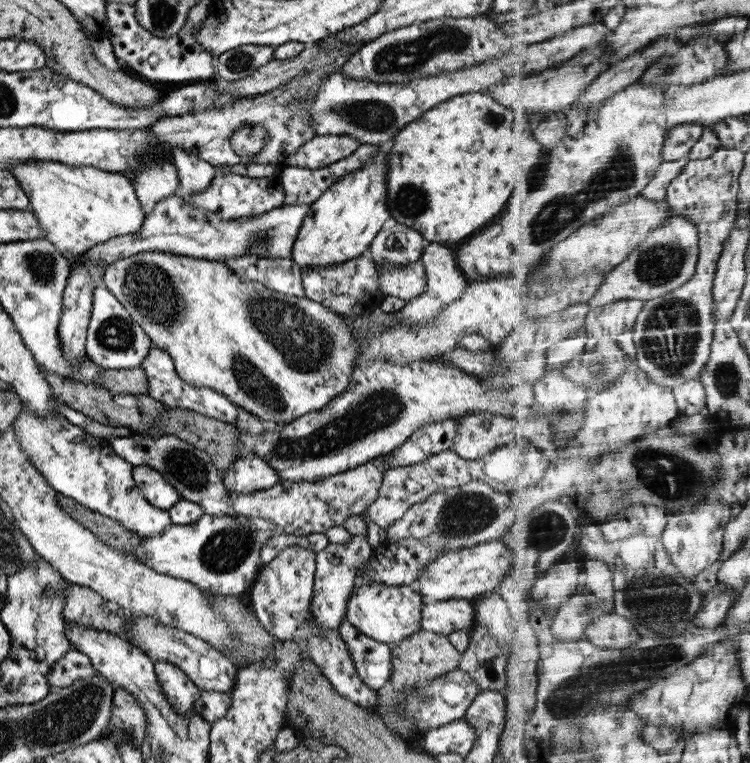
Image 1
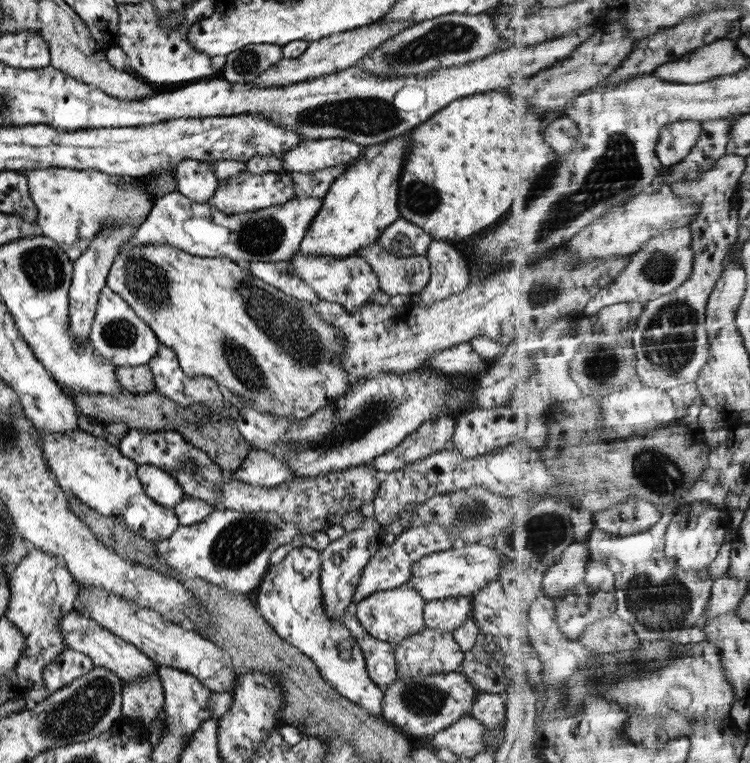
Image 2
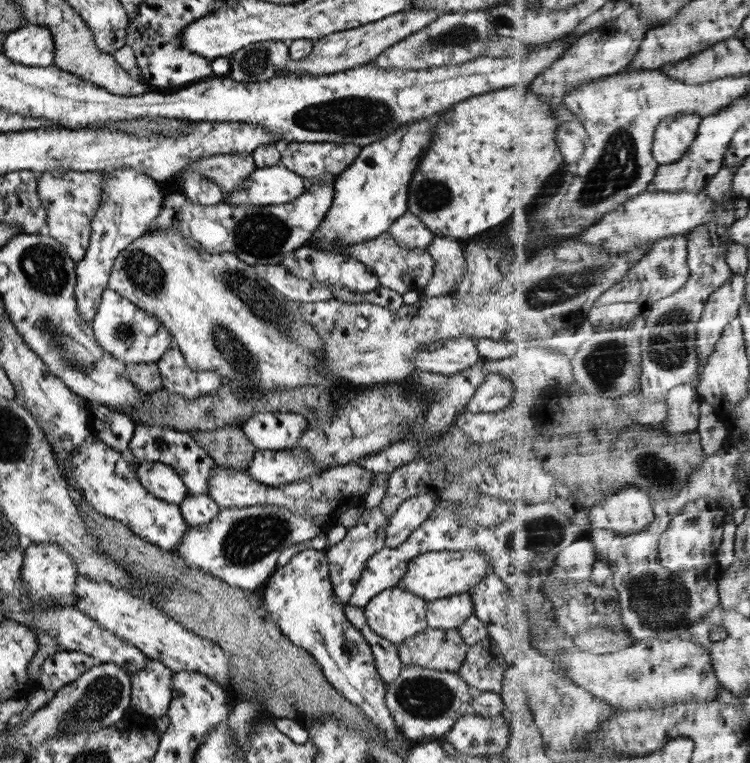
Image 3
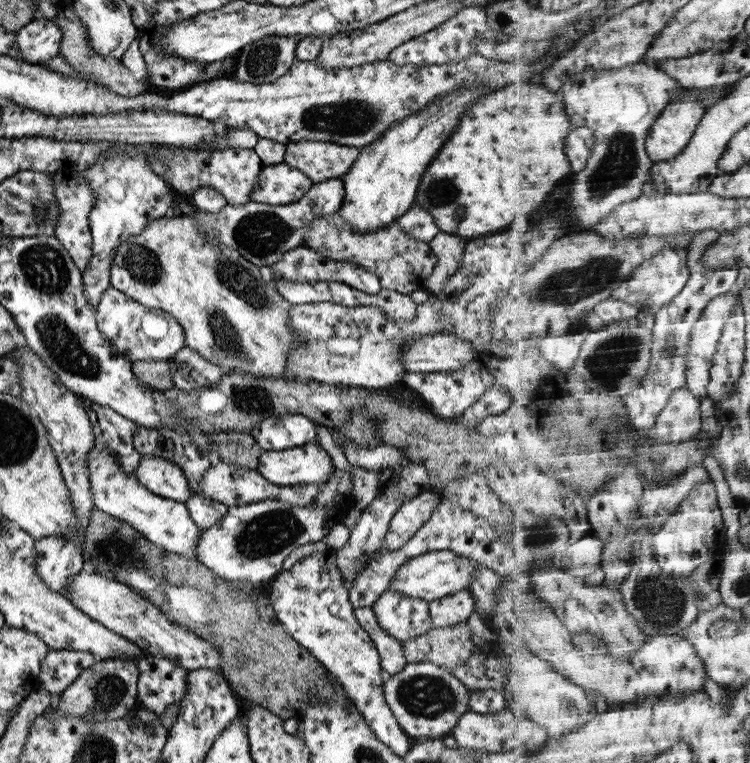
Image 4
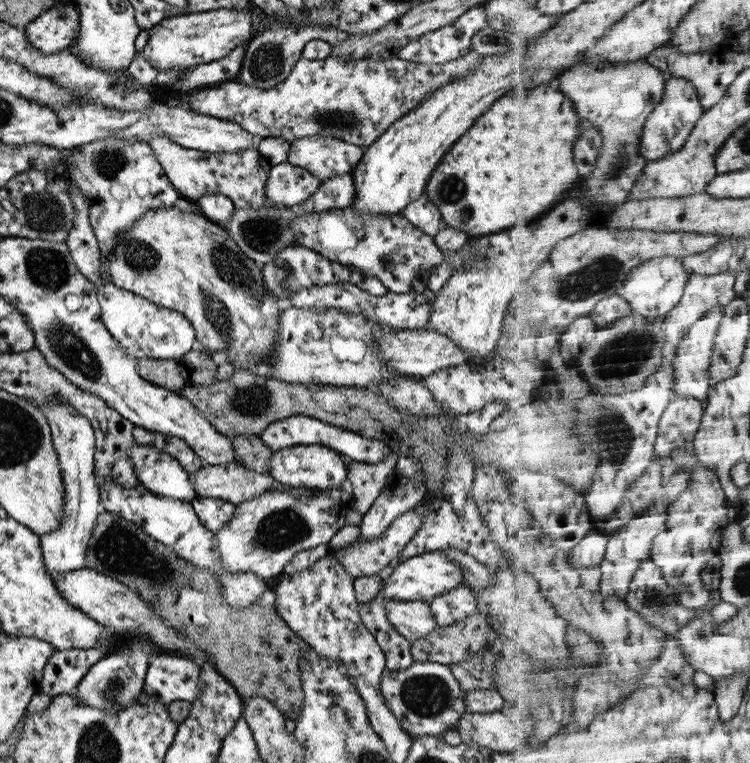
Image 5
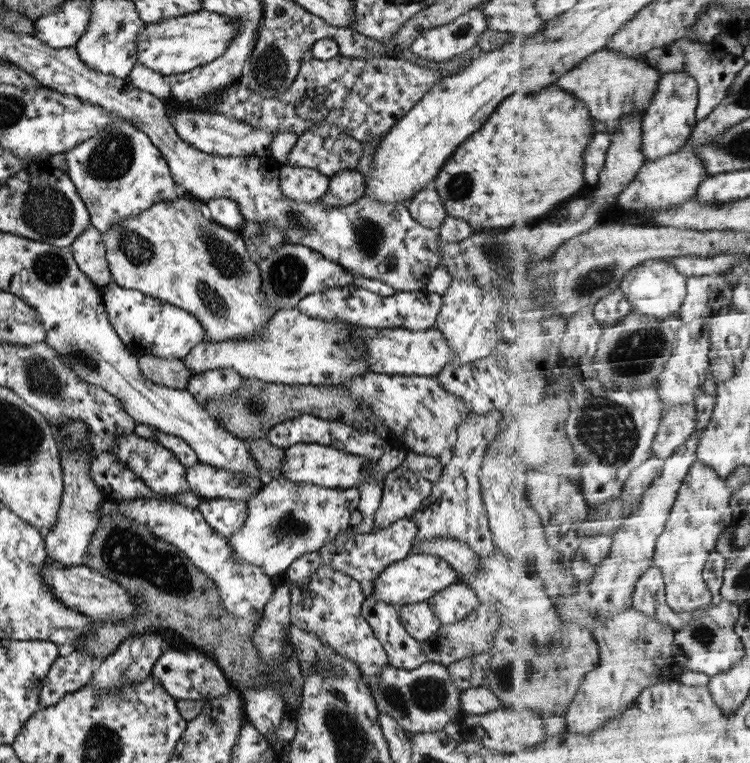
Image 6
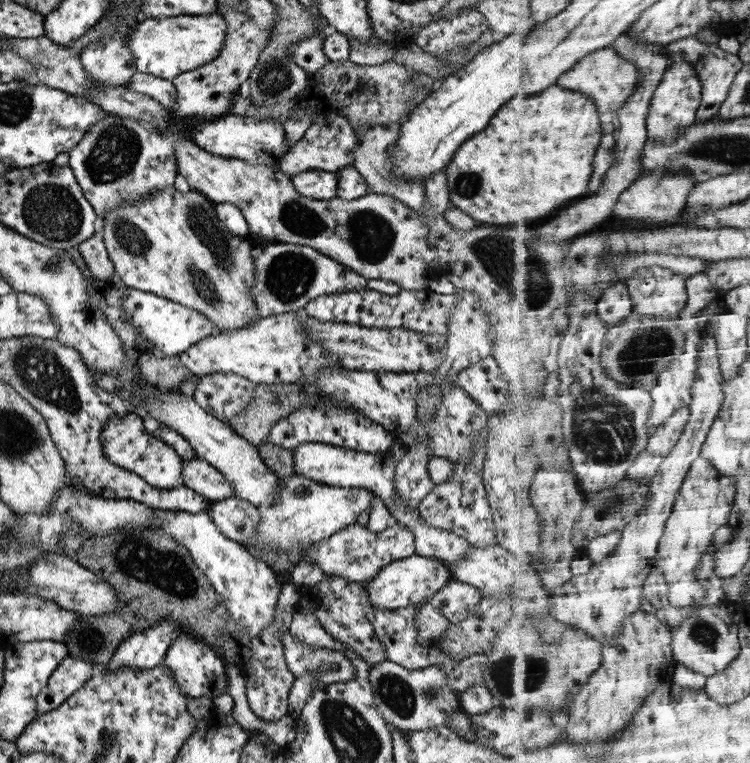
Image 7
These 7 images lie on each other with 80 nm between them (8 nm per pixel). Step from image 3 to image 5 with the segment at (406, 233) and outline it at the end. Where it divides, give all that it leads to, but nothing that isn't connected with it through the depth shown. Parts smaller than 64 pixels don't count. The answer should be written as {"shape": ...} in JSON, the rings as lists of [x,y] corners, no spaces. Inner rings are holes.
{"shape":[[[424,194],[407,204],[401,213],[407,222],[431,238],[445,226],[438,208]]]}

